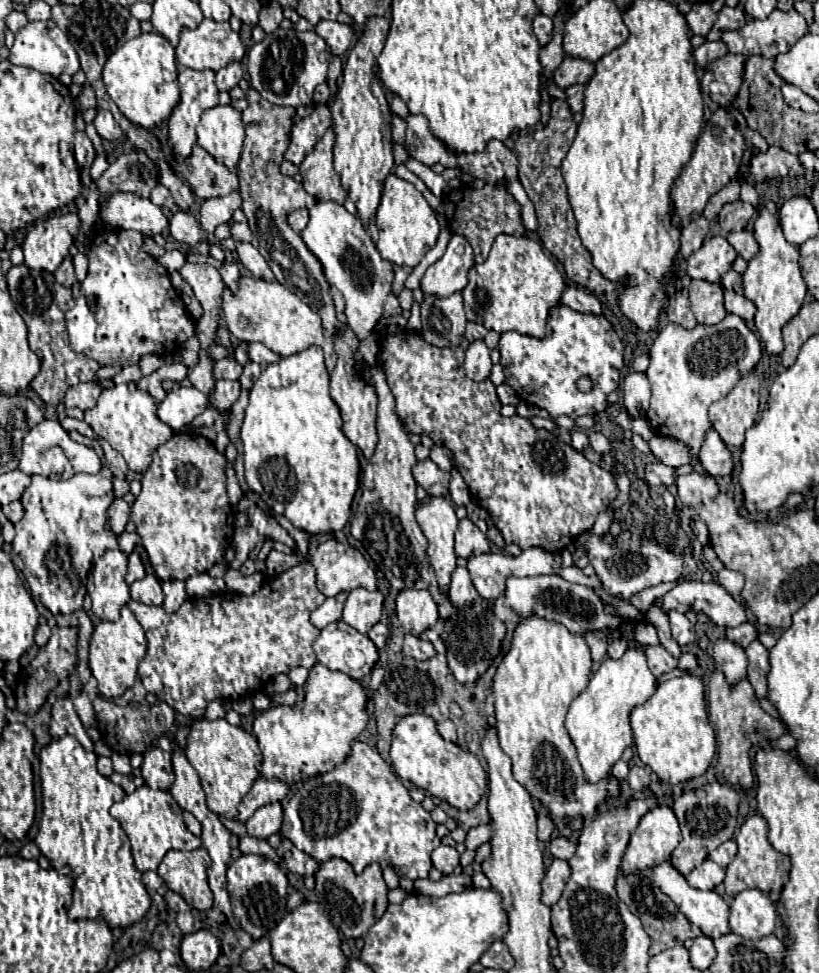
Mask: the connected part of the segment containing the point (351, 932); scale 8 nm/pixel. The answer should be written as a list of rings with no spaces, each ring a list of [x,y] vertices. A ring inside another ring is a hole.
[[[329,858],[329,862],[321,862],[319,870],[315,872],[315,900],[325,908],[331,922],[345,934],[345,938],[355,940],[355,938],[365,938],[365,934],[369,932],[373,922],[377,922],[377,918],[381,918],[381,914],[385,912],[385,908],[387,908],[387,886],[383,882],[381,868],[377,866],[377,862],[369,864],[361,874],[355,874],[353,866],[349,866],[349,862],[341,860],[341,858]]]

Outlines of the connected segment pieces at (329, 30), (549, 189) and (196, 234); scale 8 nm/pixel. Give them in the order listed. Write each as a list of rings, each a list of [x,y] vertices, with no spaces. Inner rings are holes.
[[[335,20],[319,22],[315,26],[315,32],[327,42],[329,50],[335,56],[341,56],[343,52],[347,52],[349,46],[351,46],[351,42],[353,42],[353,30],[351,30],[351,26],[335,22]]]
[[[553,100],[551,102],[551,118],[549,122],[531,134],[519,136],[515,140],[515,154],[519,158],[519,182],[523,184],[527,196],[535,204],[537,210],[537,220],[539,220],[539,238],[543,246],[563,264],[565,274],[577,282],[579,286],[603,294],[603,292],[613,292],[621,288],[619,282],[609,282],[591,262],[591,254],[583,248],[579,234],[577,234],[577,220],[573,216],[573,210],[569,206],[569,196],[567,196],[567,186],[561,176],[561,162],[565,154],[569,152],[569,146],[575,138],[577,124],[573,122],[573,114],[567,106],[565,100]]]
[[[175,212],[173,218],[169,220],[171,224],[171,236],[179,242],[185,242],[189,246],[195,246],[201,242],[201,226],[197,222],[197,218],[189,212]]]

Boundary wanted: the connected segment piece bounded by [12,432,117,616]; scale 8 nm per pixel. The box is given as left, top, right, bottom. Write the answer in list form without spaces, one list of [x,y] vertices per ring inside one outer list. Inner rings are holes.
[[[69,432],[69,436],[97,452],[103,464],[101,470],[97,474],[75,474],[71,480],[33,476],[31,486],[21,496],[25,516],[15,524],[17,536],[12,542],[13,552],[23,562],[21,572],[25,574],[33,596],[39,598],[53,616],[73,614],[83,608],[93,554],[117,548],[117,536],[113,536],[107,526],[107,510],[115,500],[111,468],[97,440],[89,440],[79,432]]]

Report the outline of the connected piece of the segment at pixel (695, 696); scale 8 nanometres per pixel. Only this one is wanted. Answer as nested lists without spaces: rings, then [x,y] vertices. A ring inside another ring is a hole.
[[[685,674],[659,684],[647,702],[631,710],[629,720],[641,762],[663,782],[681,784],[703,776],[711,766],[715,756],[715,732],[707,720],[703,682],[697,676]]]

